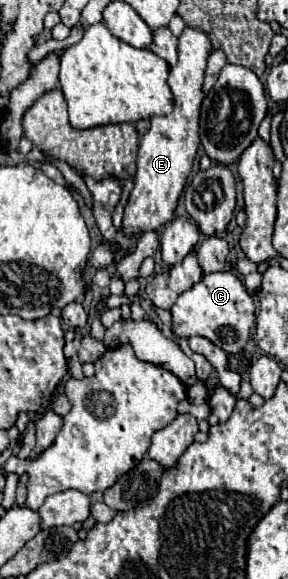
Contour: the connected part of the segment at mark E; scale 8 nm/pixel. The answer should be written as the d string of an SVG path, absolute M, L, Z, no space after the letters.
M185 28L179 36L179 62L169 72L169 88L175 96L175 108L167 116L153 116L149 132L141 138L137 154L137 174L133 178L135 186L125 206L123 234L133 236L147 230L157 230L173 220L177 200L185 188L187 176L191 172L193 160L199 148L199 112L201 100L205 98L203 80L205 66L211 56L211 40L207 32Z

